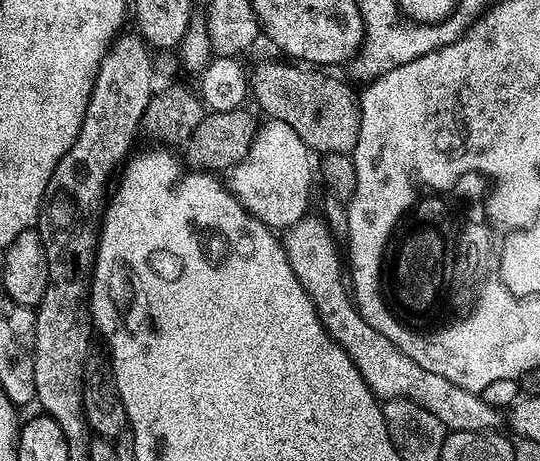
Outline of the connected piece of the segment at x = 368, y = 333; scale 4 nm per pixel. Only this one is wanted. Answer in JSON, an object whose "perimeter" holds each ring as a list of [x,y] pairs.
{"perimeter":[[[306,215],[285,229],[283,246],[291,271],[295,271],[295,279],[299,279],[303,291],[307,291],[315,311],[321,317],[323,327],[331,335],[331,339],[339,343],[343,351],[347,351],[359,375],[363,375],[367,387],[382,402],[411,399],[411,403],[419,403],[419,407],[431,411],[431,415],[435,415],[435,419],[439,419],[446,430],[454,433],[489,431],[496,426],[493,424],[499,417],[498,410],[493,409],[478,394],[451,383],[451,379],[443,379],[443,375],[435,375],[435,371],[419,367],[419,363],[415,363],[411,355],[395,347],[395,343],[391,343],[387,335],[375,331],[375,327],[371,327],[371,323],[363,319],[343,276],[343,257],[342,254],[341,257],[337,254],[338,242],[333,239],[320,216]]]}

